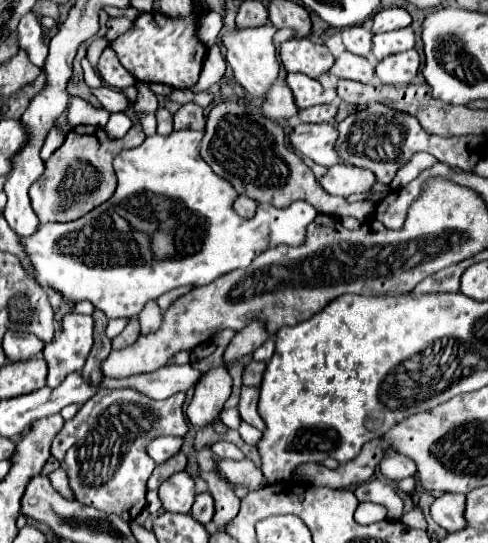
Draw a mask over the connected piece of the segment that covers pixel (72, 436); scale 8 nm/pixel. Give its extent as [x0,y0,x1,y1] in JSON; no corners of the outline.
[52,389,188,521]

